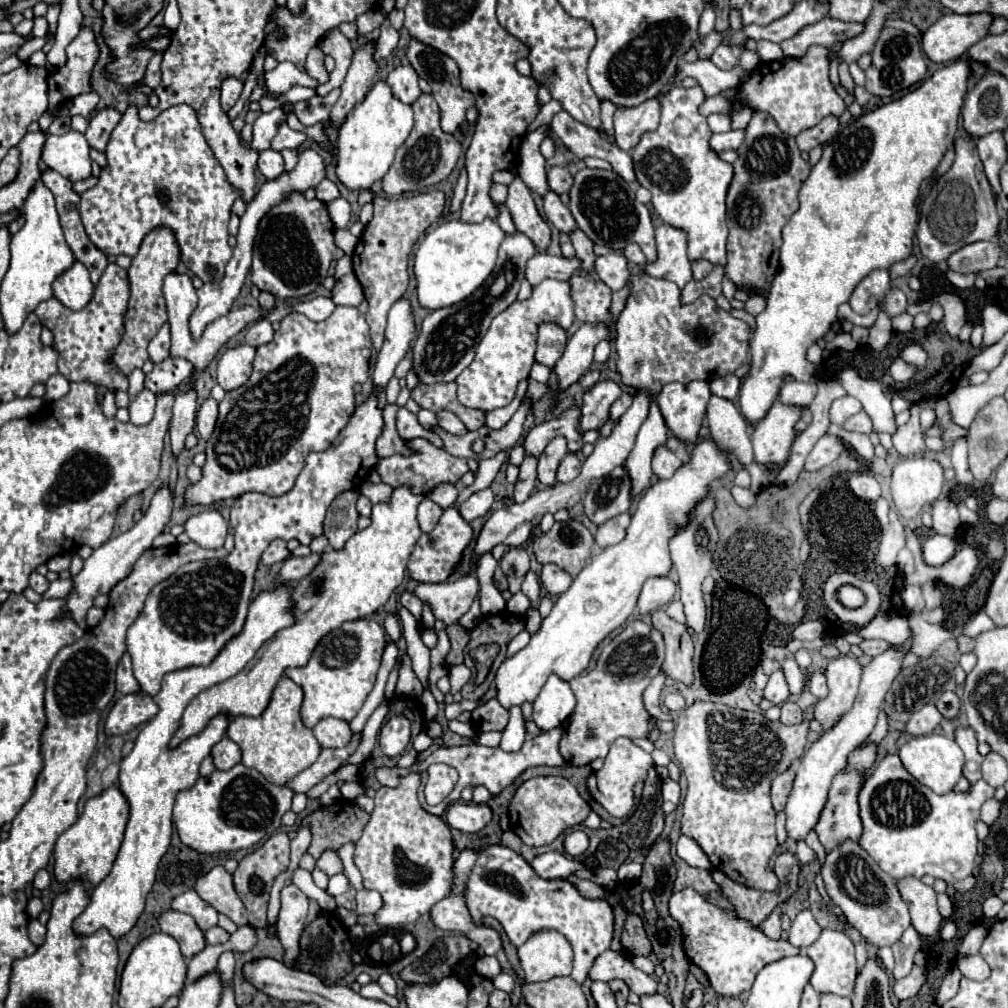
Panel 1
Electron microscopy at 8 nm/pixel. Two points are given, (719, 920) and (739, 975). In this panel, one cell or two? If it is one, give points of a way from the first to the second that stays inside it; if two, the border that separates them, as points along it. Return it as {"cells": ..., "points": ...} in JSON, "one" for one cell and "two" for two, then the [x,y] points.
{"cells":"one","points":[[730,945],[743,972]]}

